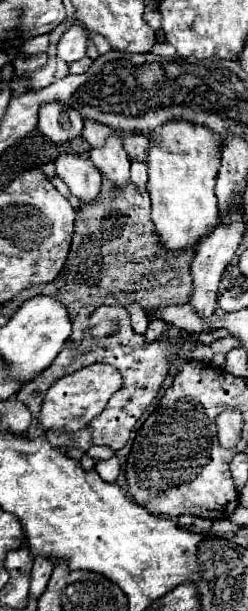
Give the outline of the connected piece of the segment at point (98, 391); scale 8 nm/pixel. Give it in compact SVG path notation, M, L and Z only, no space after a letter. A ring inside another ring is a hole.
M93 364L75 374L59 378L49 390L41 408L43 432L75 432L85 428L97 414L103 412L109 396L123 386L121 372L109 364Z

